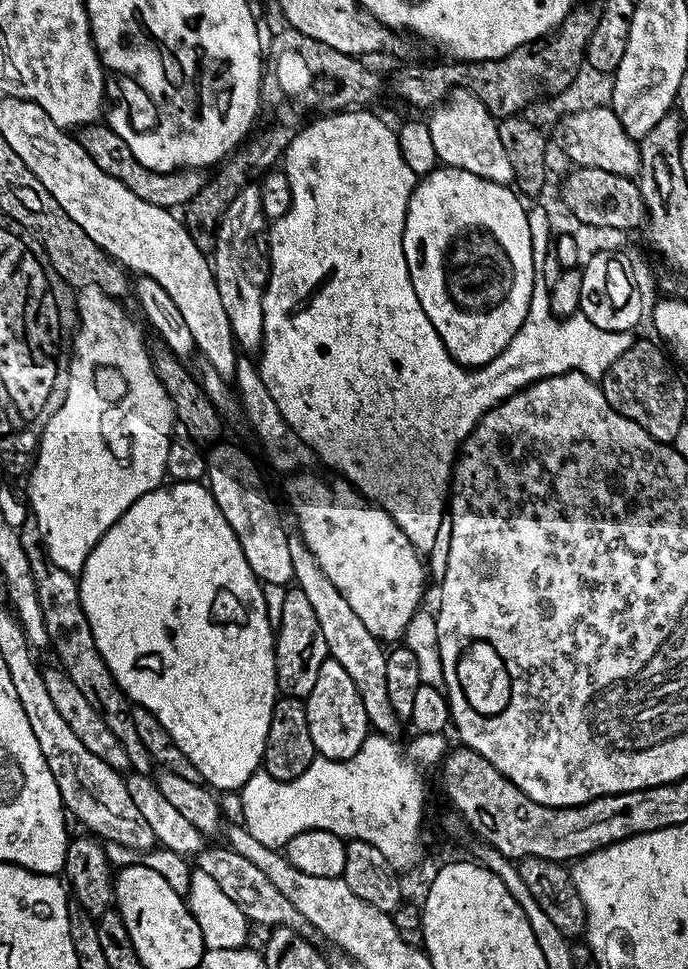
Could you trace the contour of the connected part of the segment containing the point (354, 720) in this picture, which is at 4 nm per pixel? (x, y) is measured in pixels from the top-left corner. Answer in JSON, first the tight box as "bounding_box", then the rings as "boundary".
{"bounding_box":[304,658,370,760],"boundary":[[[331,658],[324,660],[318,669],[318,678],[314,682],[314,690],[304,700],[306,706],[306,722],[310,726],[310,739],[314,741],[317,753],[326,760],[350,760],[362,746],[362,742],[370,735],[370,725],[366,706],[362,706],[362,698],[358,698],[350,674],[338,666]]]}

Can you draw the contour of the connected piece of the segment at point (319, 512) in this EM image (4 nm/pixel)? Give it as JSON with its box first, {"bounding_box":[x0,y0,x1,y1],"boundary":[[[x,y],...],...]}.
{"bounding_box":[288,474,428,642],"boundary":[[[296,474],[288,484],[288,504],[296,515],[299,535],[304,537],[306,546],[318,558],[318,566],[326,570],[326,578],[338,586],[342,598],[350,602],[350,610],[362,618],[362,626],[370,630],[377,640],[400,642],[404,639],[404,632],[410,626],[416,612],[421,611],[420,599],[424,596],[424,583],[428,580],[428,572],[424,569],[421,549],[410,542],[410,538],[394,522],[394,518],[382,506],[376,508],[367,504],[354,489],[351,483],[327,484],[316,476]]]}

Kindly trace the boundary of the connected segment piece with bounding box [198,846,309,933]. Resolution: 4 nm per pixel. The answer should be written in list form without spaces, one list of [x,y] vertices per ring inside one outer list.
[[[208,846],[199,853],[199,871],[210,874],[210,878],[214,878],[214,882],[231,898],[234,906],[238,906],[238,910],[242,910],[242,914],[248,921],[253,925],[268,924],[267,926],[292,928],[299,933],[303,933],[309,927],[306,918],[266,878],[266,874],[262,874],[261,870],[258,870],[258,867],[254,866],[249,859],[242,858],[240,854],[236,854],[229,846],[221,847],[211,848],[211,846]]]

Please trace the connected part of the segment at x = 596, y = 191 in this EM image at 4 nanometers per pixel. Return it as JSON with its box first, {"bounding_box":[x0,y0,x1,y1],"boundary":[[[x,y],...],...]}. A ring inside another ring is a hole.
{"bounding_box":[562,167,645,233],"boundary":[[[577,167],[572,171],[576,172],[562,180],[562,197],[569,206],[573,221],[590,226],[617,227],[626,233],[645,223],[644,199],[635,179],[597,168]]]}

